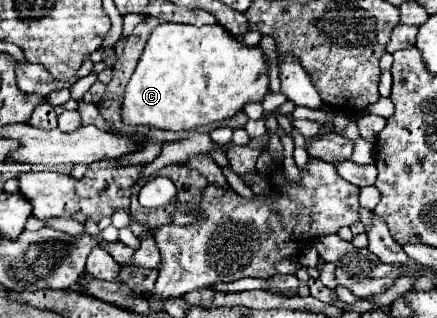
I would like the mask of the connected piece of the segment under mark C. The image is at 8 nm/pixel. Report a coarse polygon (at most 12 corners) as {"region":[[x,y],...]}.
{"region":[[163,22],[125,124],[193,130],[269,92],[261,48]]}

